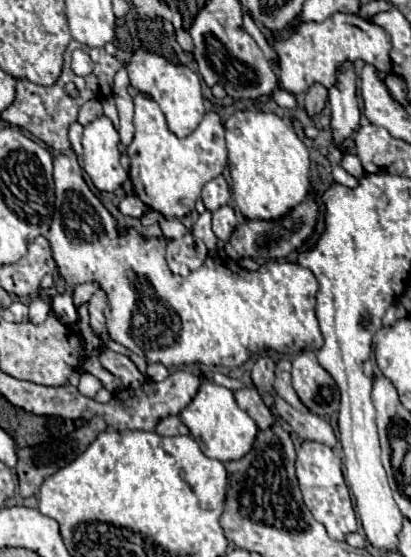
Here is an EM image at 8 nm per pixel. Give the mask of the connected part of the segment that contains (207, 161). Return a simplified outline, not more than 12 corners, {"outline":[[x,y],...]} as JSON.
{"outline":[[134,97],[134,195],[166,219],[194,209],[228,155],[220,115],[180,139]]}

